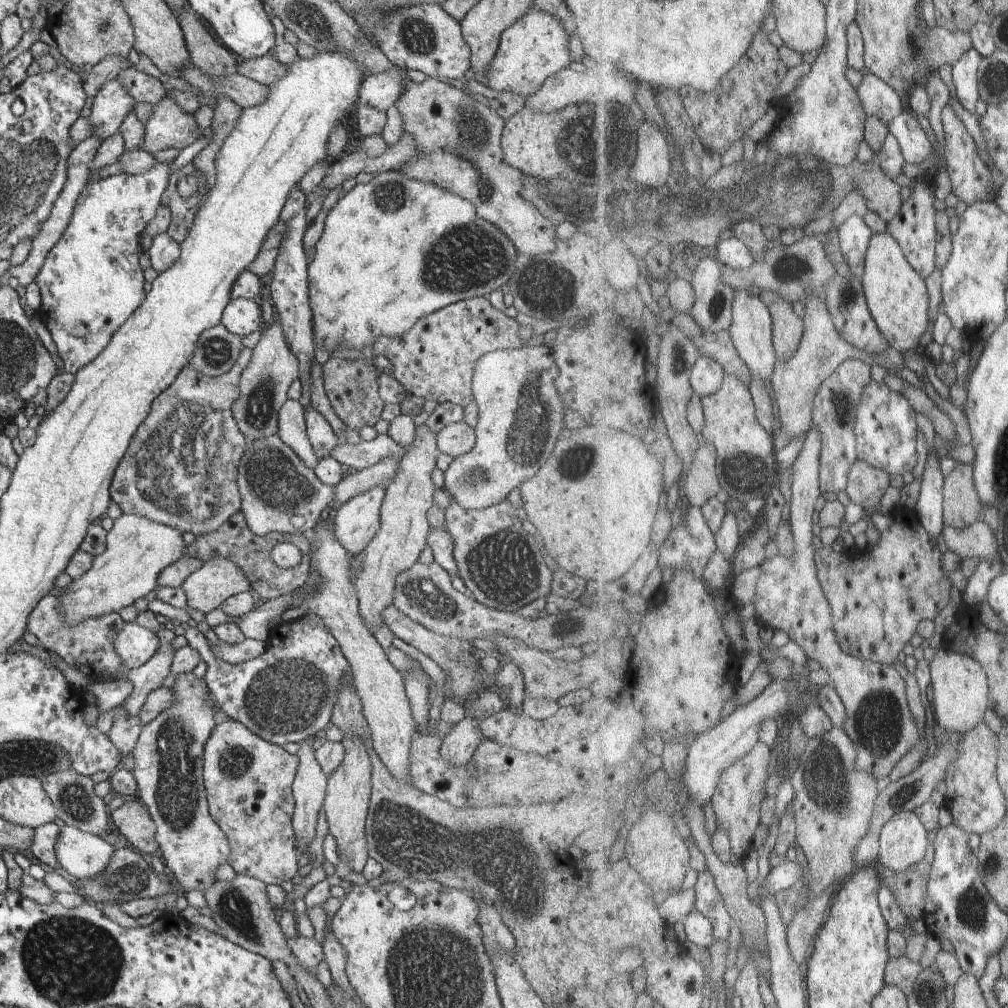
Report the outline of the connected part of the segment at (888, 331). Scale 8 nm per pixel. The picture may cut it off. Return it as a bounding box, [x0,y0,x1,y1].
[862,232,931,352]

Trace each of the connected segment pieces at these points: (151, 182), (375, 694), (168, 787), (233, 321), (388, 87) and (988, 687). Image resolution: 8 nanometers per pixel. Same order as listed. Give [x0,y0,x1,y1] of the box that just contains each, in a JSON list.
[[34,163,175,374],[282,511,418,785],[133,671,231,894],[221,299,264,337],[358,68,403,112],[933,649,994,734]]

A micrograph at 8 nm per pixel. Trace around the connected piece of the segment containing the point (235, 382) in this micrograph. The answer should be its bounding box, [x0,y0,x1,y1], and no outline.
[111,347,252,536]

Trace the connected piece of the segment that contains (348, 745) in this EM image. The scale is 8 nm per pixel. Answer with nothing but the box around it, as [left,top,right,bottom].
[323,735,371,874]

